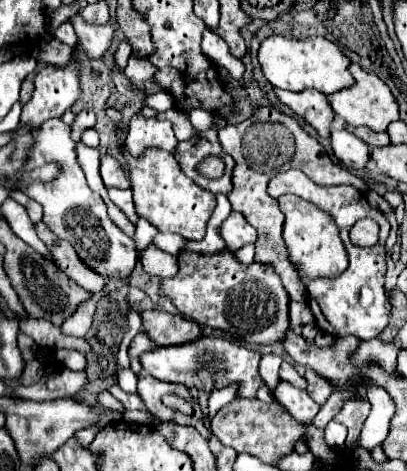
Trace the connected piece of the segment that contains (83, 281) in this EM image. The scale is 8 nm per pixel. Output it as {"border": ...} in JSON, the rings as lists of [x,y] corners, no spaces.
{"border":[[[40,221],[36,223],[36,233],[38,237],[46,243],[48,253],[52,255],[56,267],[66,273],[72,281],[76,281],[82,289],[90,289],[92,293],[100,293],[106,285],[104,277],[96,277],[96,273],[92,273],[78,257],[76,251],[72,249],[72,245],[68,245],[68,241],[60,241],[58,237],[52,237],[52,231]]]}

